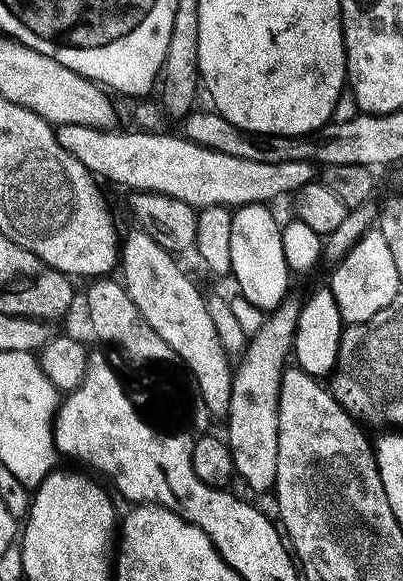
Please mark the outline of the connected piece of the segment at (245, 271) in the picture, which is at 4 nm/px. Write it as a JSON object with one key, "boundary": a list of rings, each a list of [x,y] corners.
{"boundary":[[[266,203],[243,205],[236,207],[232,216],[230,251],[231,251],[231,276],[237,280],[242,296],[253,306],[272,312],[277,309],[288,297],[289,278],[291,271],[283,256],[283,244],[280,223],[276,222],[272,210]]]}

